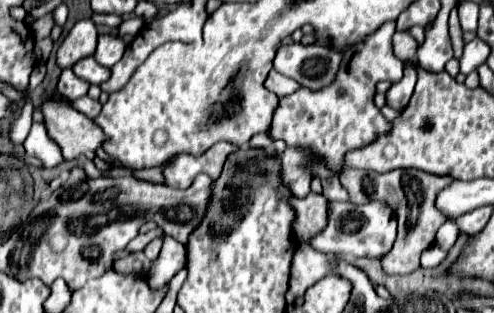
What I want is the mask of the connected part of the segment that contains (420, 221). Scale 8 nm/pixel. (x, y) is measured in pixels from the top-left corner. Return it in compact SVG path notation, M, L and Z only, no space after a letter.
M350 167L342 169L338 177L340 177L342 187L348 189L350 201L354 205L364 205L368 201L380 199L380 201L390 203L392 209L398 213L398 239L396 239L390 255L386 255L386 259L382 259L384 271L390 275L406 275L406 273L412 273L414 269L418 269L420 253L432 245L434 233L446 221L446 217L442 217L442 213L434 207L434 195L438 195L438 191L454 179L426 175L424 171L418 171L418 169L394 169L388 173L374 173L374 171L350 169Z

